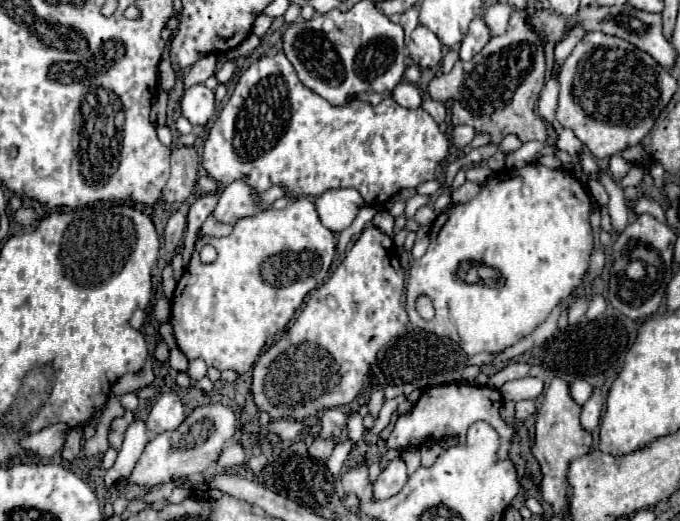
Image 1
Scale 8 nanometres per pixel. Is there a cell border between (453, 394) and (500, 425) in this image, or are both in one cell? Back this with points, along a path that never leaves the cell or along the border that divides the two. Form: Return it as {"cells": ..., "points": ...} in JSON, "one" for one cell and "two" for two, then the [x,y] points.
{"cells":"one","points":[[477,403]]}

